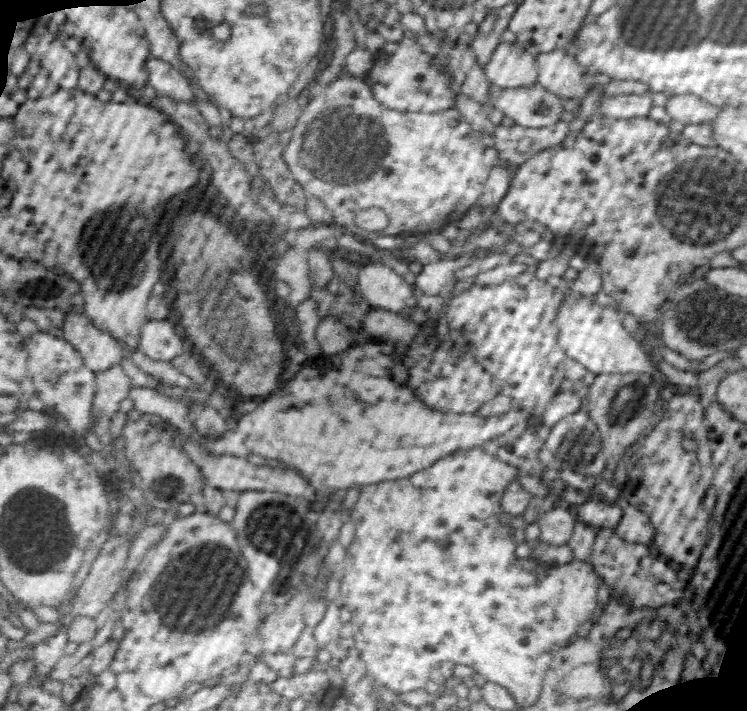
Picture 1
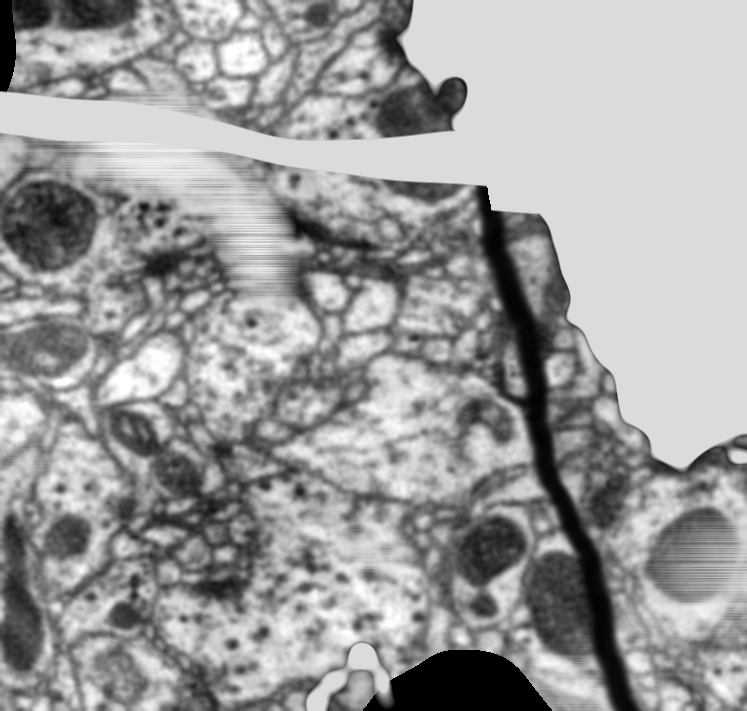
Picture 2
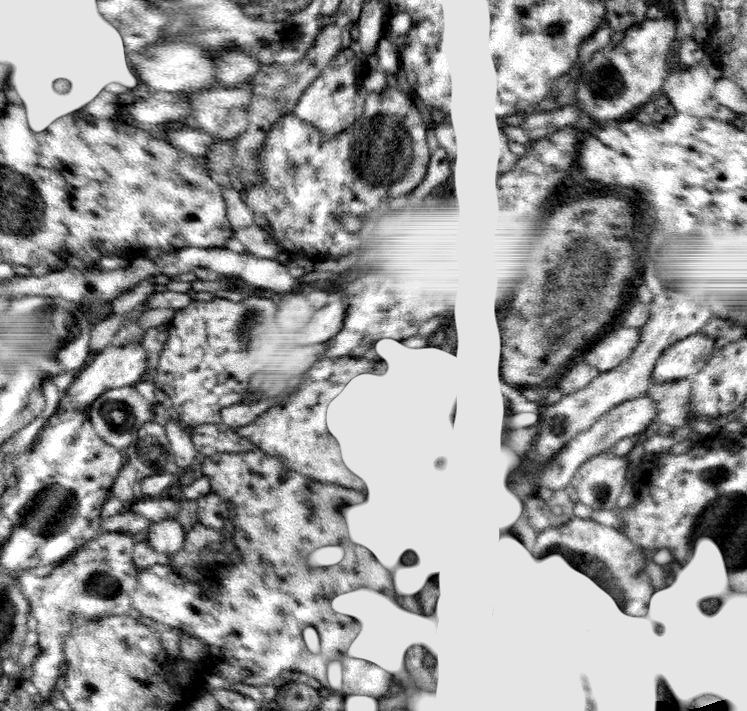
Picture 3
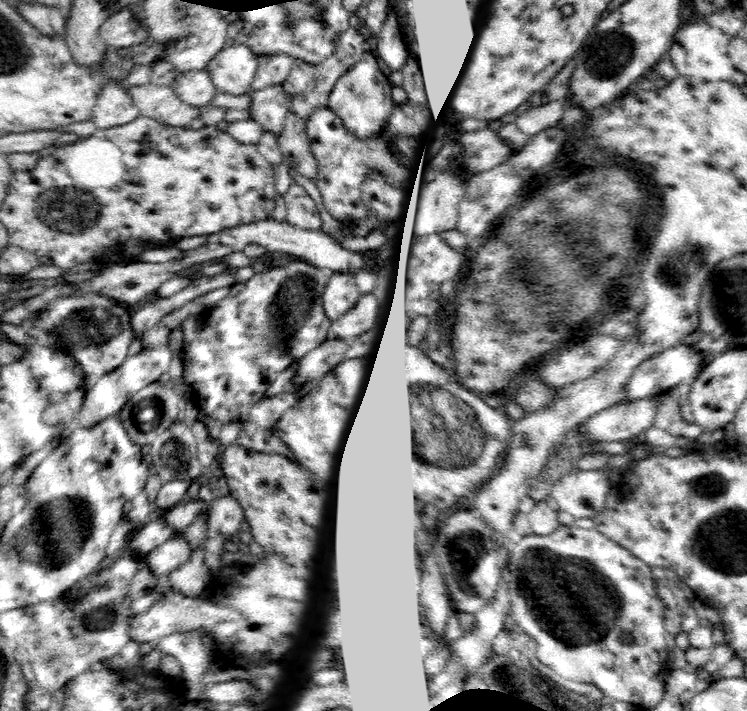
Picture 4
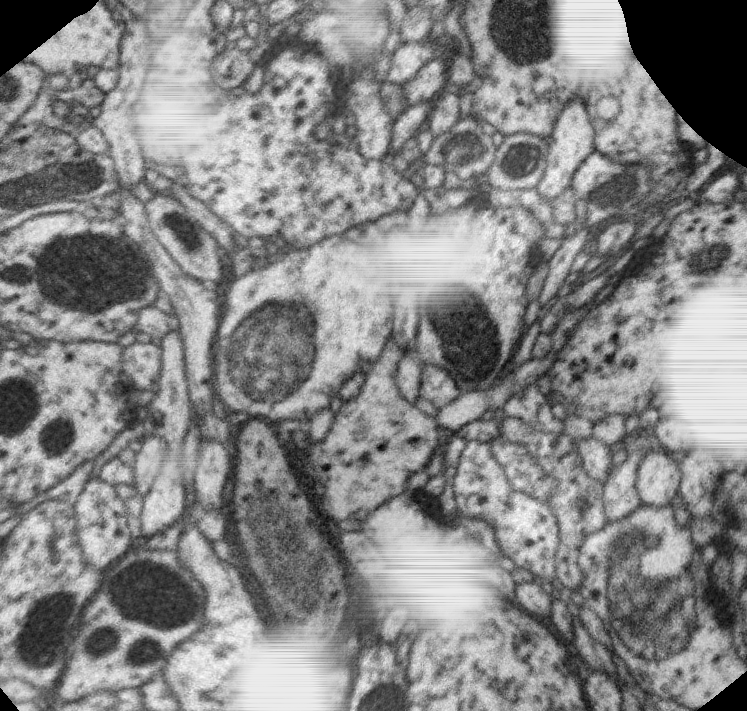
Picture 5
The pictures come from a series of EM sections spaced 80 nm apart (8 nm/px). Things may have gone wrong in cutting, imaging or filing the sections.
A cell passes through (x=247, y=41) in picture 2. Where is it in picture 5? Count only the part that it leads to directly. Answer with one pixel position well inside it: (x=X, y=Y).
(x=657, y=477)

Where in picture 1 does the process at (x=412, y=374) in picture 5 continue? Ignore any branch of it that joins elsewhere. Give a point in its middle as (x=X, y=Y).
(x=381, y=288)

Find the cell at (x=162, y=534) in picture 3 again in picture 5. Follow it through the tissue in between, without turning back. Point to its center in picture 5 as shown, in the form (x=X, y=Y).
(x=407, y=61)

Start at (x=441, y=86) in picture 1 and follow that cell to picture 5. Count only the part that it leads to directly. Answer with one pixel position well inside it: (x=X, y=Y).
(x=527, y=532)

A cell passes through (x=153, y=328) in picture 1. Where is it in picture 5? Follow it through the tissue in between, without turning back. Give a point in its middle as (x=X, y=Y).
(x=213, y=466)

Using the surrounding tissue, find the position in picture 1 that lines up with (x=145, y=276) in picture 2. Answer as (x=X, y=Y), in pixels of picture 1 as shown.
(x=606, y=255)

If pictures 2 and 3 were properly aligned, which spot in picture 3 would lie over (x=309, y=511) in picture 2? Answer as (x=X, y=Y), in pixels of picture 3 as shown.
(x=266, y=488)

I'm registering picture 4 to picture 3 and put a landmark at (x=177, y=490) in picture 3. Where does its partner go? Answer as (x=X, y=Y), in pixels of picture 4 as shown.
(x=191, y=493)

